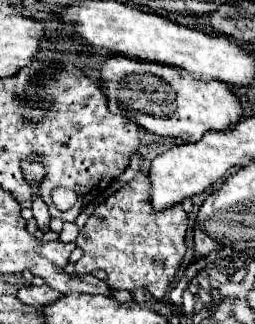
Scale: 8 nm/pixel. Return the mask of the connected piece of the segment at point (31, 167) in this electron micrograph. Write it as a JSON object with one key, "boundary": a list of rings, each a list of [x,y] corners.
{"boundary":[[[37,158],[37,162],[31,162],[31,160],[23,160],[21,162],[21,166],[23,166],[23,176],[25,176],[25,180],[31,184],[33,182],[33,186],[37,188],[39,186],[39,182],[45,178],[45,170],[43,170],[43,162]]]}

